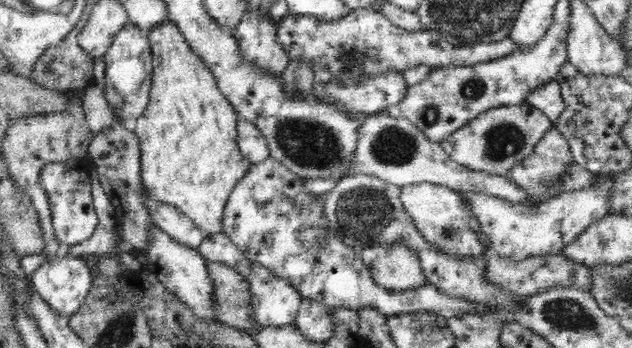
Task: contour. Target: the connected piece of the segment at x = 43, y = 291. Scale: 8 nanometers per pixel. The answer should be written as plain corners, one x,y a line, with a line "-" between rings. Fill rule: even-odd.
55,256
44,261
38,269
35,269
34,273
30,275
30,280
33,289
42,296
50,308
54,309
54,312
58,312
62,316
72,316
82,307
82,302
90,291
93,272
90,264
82,260
80,256

